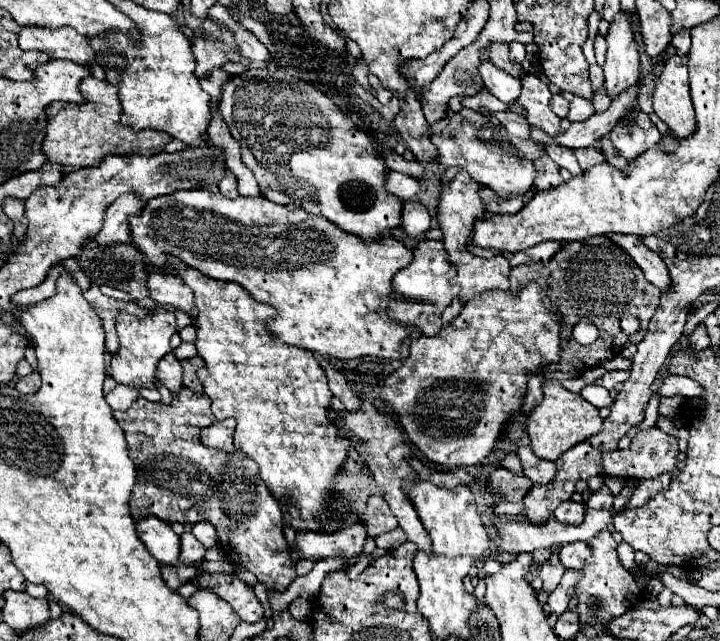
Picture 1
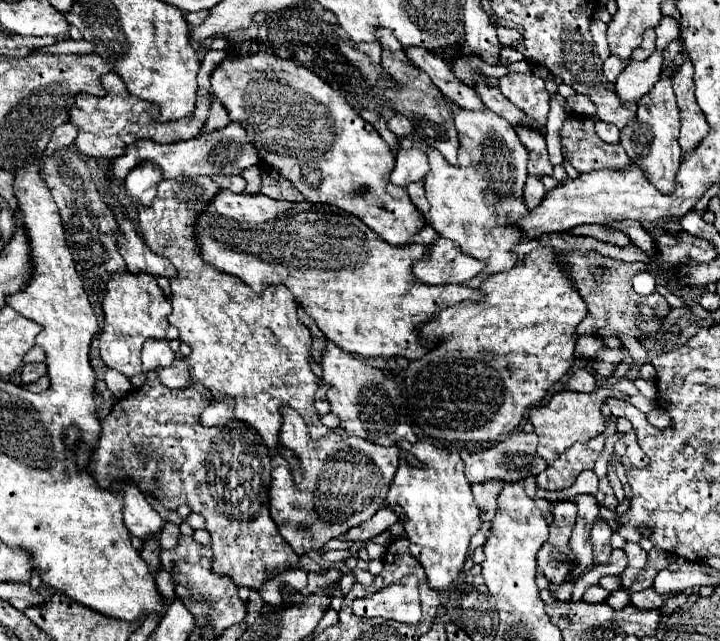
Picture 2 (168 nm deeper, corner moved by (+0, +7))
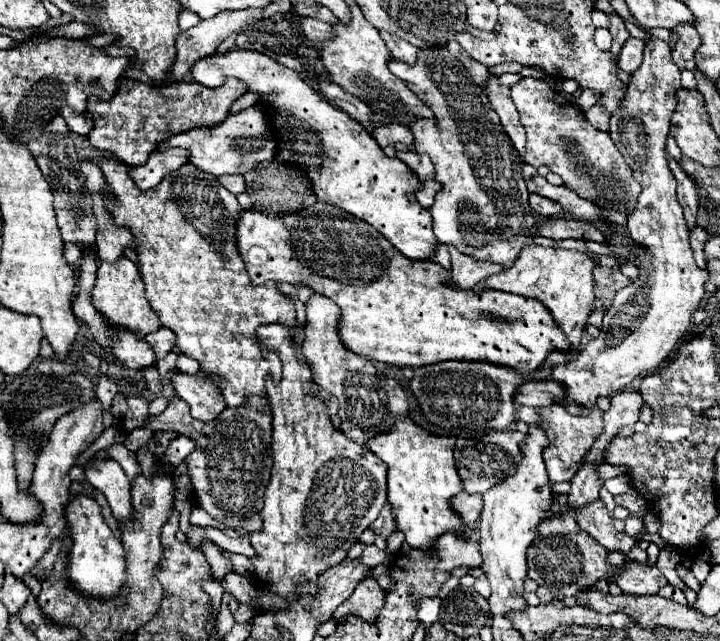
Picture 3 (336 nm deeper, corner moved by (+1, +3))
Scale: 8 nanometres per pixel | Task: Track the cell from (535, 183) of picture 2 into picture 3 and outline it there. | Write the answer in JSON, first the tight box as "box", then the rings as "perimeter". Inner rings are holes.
{"box":[530,195,568,217],"perimeter":[[[530,195],[530,207],[542,215],[542,217],[568,217],[568,213],[562,209],[562,205],[558,205],[556,201],[550,201],[546,197],[538,197],[538,195]]]}

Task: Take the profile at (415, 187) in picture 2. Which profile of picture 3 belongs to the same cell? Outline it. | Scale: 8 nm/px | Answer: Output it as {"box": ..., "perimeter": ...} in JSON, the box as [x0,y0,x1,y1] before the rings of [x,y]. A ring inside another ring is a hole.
{"box":[416,181,442,209],"perimeter":[[[424,181],[424,187],[416,193],[418,203],[420,203],[424,209],[428,209],[428,207],[434,203],[434,197],[436,197],[436,193],[438,193],[440,187],[442,187],[442,185],[438,185],[438,181]]]}

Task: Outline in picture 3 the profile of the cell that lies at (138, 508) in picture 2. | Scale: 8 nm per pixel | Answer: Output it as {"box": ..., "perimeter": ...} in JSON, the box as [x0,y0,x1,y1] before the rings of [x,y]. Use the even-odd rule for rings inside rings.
{"box":[84,459,134,523],"perimeter":[[[104,459],[88,463],[84,467],[84,475],[98,491],[106,495],[114,517],[122,523],[130,523],[134,509],[130,509],[130,479],[124,469],[114,459]]]}

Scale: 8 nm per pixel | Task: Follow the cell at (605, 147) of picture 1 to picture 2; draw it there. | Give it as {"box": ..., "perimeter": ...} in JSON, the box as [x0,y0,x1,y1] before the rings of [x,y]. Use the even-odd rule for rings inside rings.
{"box":[595,121,619,145],"perimeter":[[[597,121],[597,123],[595,123],[595,131],[597,131],[597,135],[599,135],[603,141],[607,141],[607,143],[611,143],[611,145],[617,145],[617,143],[619,143],[619,129],[615,129],[615,125]]]}

